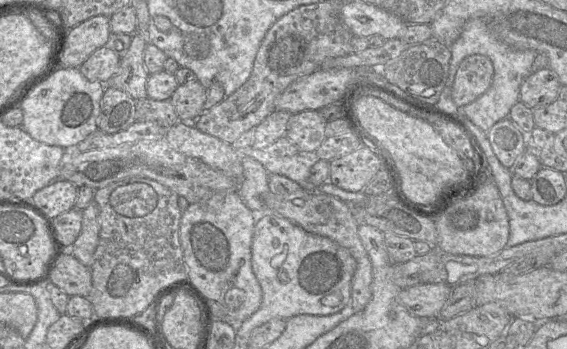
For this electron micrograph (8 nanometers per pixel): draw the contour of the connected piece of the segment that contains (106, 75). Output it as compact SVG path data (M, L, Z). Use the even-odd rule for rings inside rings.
M103 46L95 50L79 67L82 75L89 81L105 84L120 69L121 58L111 49Z

